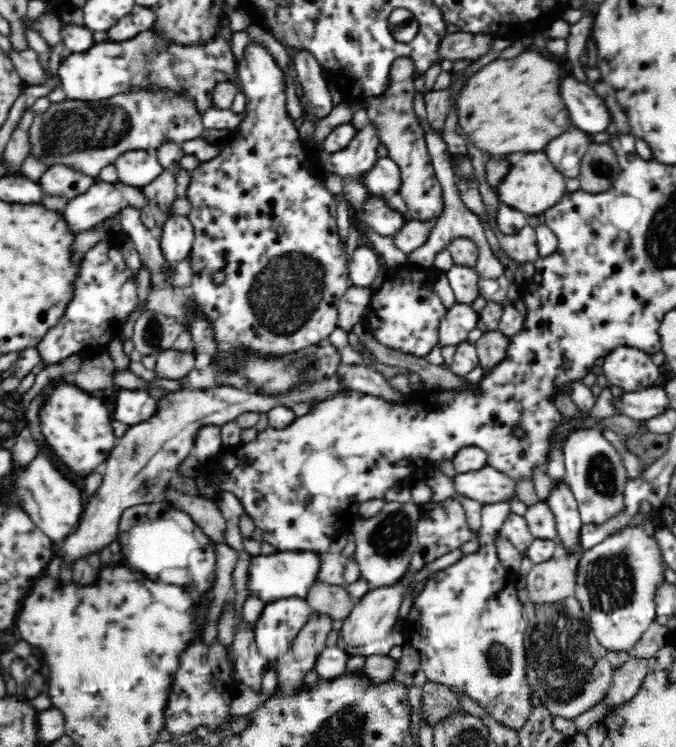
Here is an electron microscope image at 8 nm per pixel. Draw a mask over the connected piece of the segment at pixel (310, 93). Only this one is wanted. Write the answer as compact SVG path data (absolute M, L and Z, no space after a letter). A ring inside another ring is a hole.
M308 50L294 51L293 60L298 84L302 86L304 103L319 117L328 116L334 108L336 99L328 91L328 82L320 75L320 63Z

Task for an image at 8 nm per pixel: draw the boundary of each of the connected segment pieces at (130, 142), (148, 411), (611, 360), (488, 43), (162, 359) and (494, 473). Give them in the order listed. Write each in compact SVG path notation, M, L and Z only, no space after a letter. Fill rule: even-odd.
M141 91L92 103L66 100L52 104L46 114L35 116L30 130L31 156L44 158L50 166L72 166L72 170L96 178L106 164L124 152L157 150L166 143L179 144L198 138L204 130L203 117L196 113L194 103L174 93Z
M122 389L117 395L114 407L114 418L124 424L136 426L149 420L156 409L156 399L143 390Z
M618 346L608 356L604 356L602 372L610 385L622 386L624 391L633 391L638 388L652 387L658 378L659 367L652 362L651 355L636 347Z
M456 31L450 33L439 44L438 53L443 60L456 61L469 58L474 60L482 54L486 54L492 45L494 38L471 31Z
M172 348L157 354L157 364L154 371L161 378L170 378L170 380L181 379L190 374L192 370L198 368L195 362L192 349L176 350Z
M486 465L479 471L470 471L451 478L457 496L484 503L508 501L514 492L515 480Z

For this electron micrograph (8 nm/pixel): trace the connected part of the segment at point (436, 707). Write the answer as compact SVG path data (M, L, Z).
M429 682L421 685L423 693L423 716L428 724L434 726L442 717L450 716L452 712L461 710L456 693L452 688L442 683Z

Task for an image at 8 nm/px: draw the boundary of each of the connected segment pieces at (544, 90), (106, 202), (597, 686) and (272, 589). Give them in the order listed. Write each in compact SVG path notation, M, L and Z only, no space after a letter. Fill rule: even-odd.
M526 50L516 58L500 58L484 66L472 80L466 84L466 88L460 94L458 106L460 106L460 126L462 130L476 142L478 148L490 150L492 154L512 154L512 152L540 152L546 148L546 144L568 132L572 126L570 112L566 108L566 102L562 98L562 80L564 72L558 62L550 60L548 56Z
M100 180L84 194L71 199L64 212L73 232L80 234L120 213L122 208L137 208L140 211L144 206L148 206L148 198L144 196L143 187Z
M574 595L552 604L537 604L535 609L536 615L528 622L524 634L527 679L533 688L533 693L542 701L542 706L554 717L576 718L600 704L606 697L613 673L612 663L607 657L608 650L601 647L597 637L593 635L591 620L583 612L581 603Z
M277 551L269 555L253 556L250 566L250 590L260 594L262 600L268 603L290 597L305 598L308 588L317 580L322 565L320 554L312 551Z

